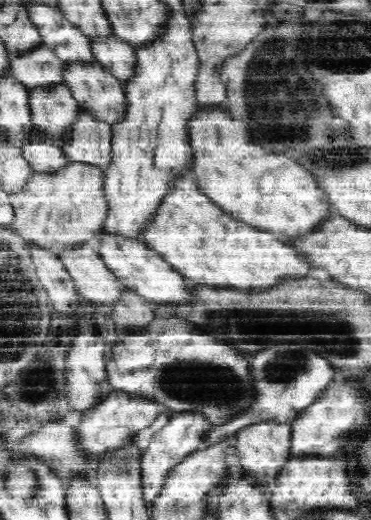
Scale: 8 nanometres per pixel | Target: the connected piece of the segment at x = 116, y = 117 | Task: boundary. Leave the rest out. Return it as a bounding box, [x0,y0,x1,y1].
[64,63,129,126]

